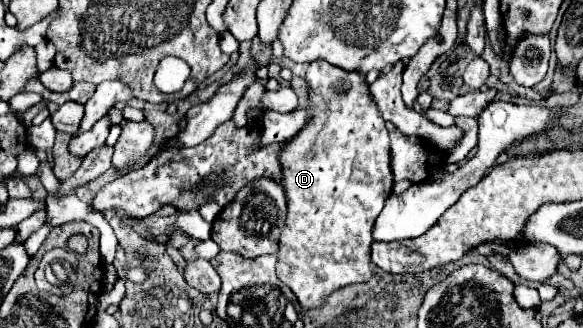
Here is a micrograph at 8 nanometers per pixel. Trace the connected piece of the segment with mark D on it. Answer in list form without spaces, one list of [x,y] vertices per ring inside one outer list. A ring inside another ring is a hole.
[[[312,61],[306,81],[312,91],[308,111],[314,117],[282,149],[284,153],[280,153],[280,163],[284,167],[282,187],[288,197],[288,219],[280,235],[280,261],[276,271],[280,281],[294,291],[302,309],[316,309],[336,289],[366,283],[372,277],[372,227],[384,207],[386,197],[392,193],[394,179],[390,171],[388,131],[364,77],[356,71],[348,73],[328,61]]]

